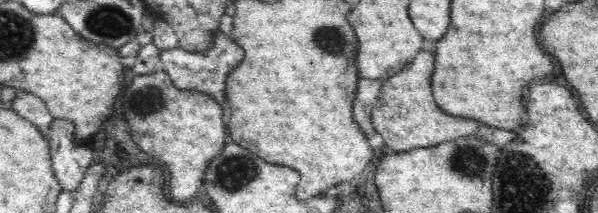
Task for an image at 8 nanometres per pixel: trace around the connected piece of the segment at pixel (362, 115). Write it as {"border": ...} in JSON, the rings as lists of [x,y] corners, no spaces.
{"border":[[[360,79],[360,83],[358,83],[354,119],[364,129],[364,133],[370,135],[370,138],[376,133],[371,120],[372,109],[375,108],[375,103],[378,101],[383,83],[383,79]]]}

